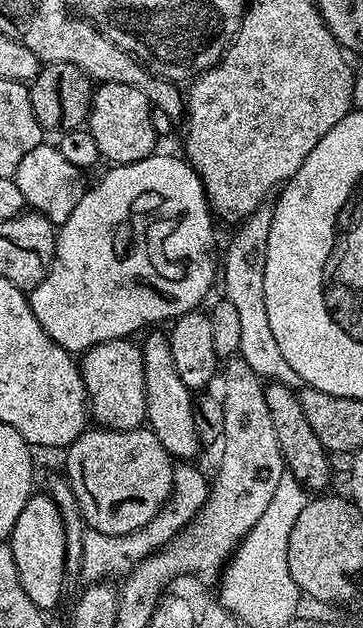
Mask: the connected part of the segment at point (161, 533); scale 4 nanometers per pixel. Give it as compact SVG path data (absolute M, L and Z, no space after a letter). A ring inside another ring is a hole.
M180 463L177 464L173 471L173 489L170 492L170 499L167 506L161 508L157 515L148 523L148 525L140 528L140 530L134 530L128 534L116 534L108 535L106 533L100 533L99 530L92 530L87 528L84 535L84 541L81 542L81 569L79 576L85 578L88 583L101 582L103 579L109 578L108 575L114 575L116 573L123 574L127 572L131 566L142 562L147 556L156 552L164 544L174 539L175 535L182 530L187 524L191 522L198 515L198 511L204 506L210 495L210 481L209 478L198 471L192 463Z

